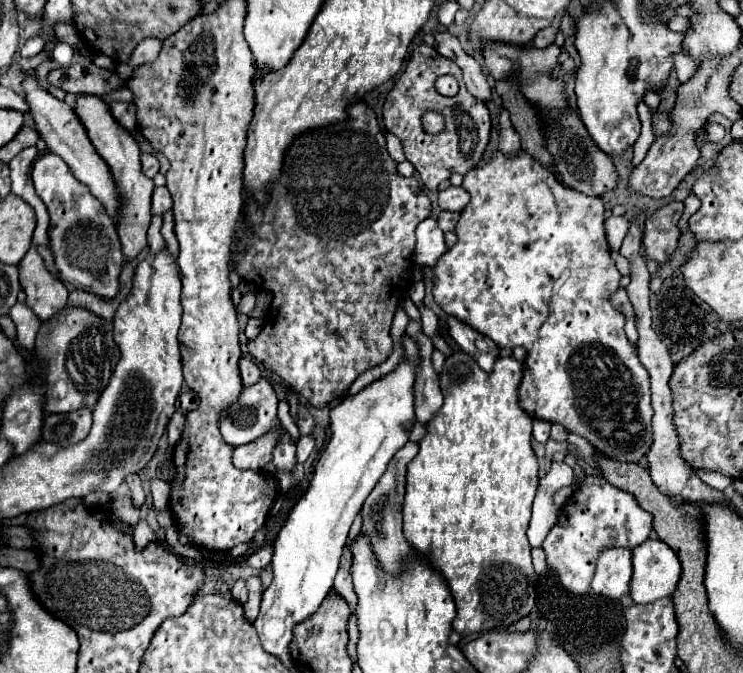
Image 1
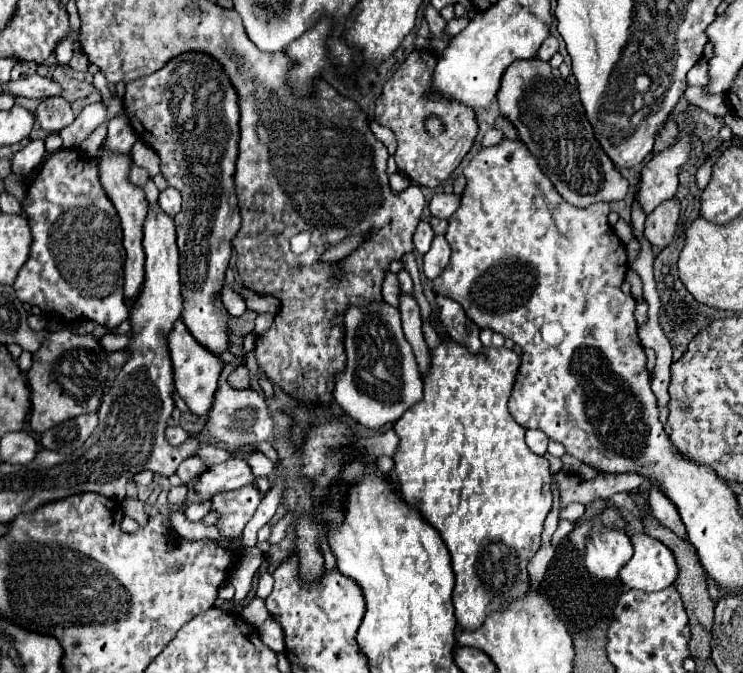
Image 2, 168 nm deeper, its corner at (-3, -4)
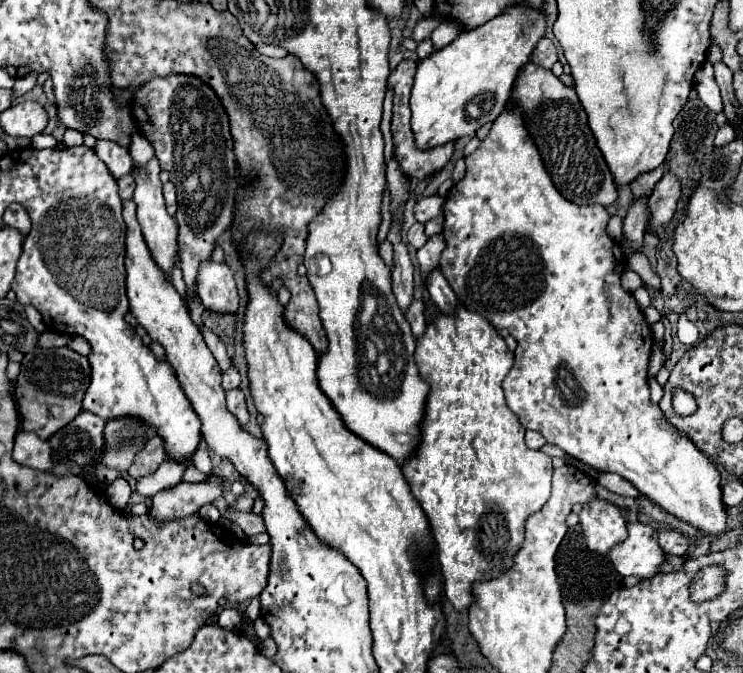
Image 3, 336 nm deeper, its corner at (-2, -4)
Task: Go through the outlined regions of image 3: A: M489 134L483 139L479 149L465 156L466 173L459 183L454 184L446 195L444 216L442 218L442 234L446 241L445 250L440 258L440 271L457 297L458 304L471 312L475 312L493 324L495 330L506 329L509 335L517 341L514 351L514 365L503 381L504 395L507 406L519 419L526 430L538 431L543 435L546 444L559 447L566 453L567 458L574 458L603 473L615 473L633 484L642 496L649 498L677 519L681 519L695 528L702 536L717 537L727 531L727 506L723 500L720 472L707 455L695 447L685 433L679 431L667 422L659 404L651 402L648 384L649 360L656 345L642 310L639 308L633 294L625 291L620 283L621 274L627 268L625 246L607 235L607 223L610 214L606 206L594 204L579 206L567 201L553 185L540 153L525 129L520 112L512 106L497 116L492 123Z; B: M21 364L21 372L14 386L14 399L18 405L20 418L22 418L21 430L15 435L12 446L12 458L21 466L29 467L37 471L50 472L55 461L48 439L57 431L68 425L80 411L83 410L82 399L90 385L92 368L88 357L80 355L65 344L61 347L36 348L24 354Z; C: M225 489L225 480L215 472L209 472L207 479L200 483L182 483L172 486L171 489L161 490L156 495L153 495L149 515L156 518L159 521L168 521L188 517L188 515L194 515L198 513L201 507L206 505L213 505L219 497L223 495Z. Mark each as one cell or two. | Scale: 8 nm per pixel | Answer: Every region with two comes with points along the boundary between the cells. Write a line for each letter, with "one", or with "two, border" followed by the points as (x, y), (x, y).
A: one
B: two, border (21, 429), (33, 431), (41, 438), (47, 440)
C: one

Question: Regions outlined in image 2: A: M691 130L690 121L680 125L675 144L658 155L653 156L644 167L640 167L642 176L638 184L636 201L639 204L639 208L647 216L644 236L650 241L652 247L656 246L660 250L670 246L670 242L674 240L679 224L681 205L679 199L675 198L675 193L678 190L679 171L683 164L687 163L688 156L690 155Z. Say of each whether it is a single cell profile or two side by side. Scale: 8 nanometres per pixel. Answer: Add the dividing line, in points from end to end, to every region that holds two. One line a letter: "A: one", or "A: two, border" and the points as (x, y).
A: two, border (674, 198), (667, 198), (647, 216)

